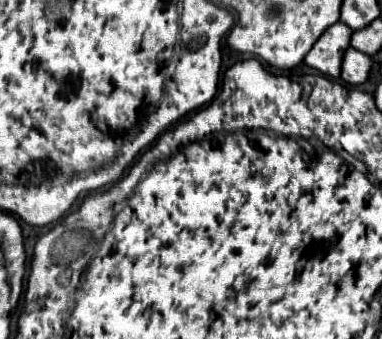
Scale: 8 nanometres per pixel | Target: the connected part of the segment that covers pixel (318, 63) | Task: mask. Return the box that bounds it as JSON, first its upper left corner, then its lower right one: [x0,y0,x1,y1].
[304,24,352,78]

